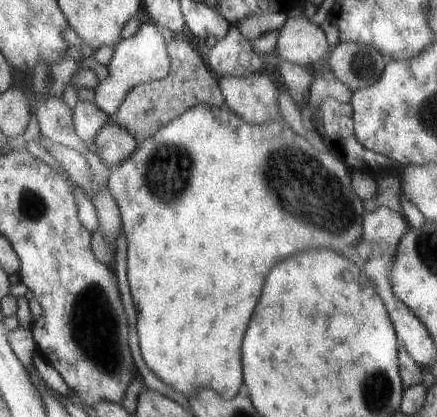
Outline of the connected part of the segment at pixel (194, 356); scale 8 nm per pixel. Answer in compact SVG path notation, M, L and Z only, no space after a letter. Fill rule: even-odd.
M200 105L165 126L155 137L141 143L133 157L127 158L121 165L111 169L110 188L121 206L126 229L125 238L128 240L128 279L131 282L132 296L137 302L140 348L146 364L155 375L187 398L197 390L203 389L215 390L225 399L239 397L241 388L246 384L243 340L255 314L255 308L261 300L269 272L281 260L293 256L299 250L303 252L317 248L333 248L341 255L350 256L353 248L358 248L362 238L365 237L364 224L370 205L365 204L358 194L354 186L353 170L350 170L349 174L348 167L334 153L317 150L307 138L299 136L284 120L265 125L249 124L230 108ZM305 206L311 210L313 216L319 218L305 218Z

